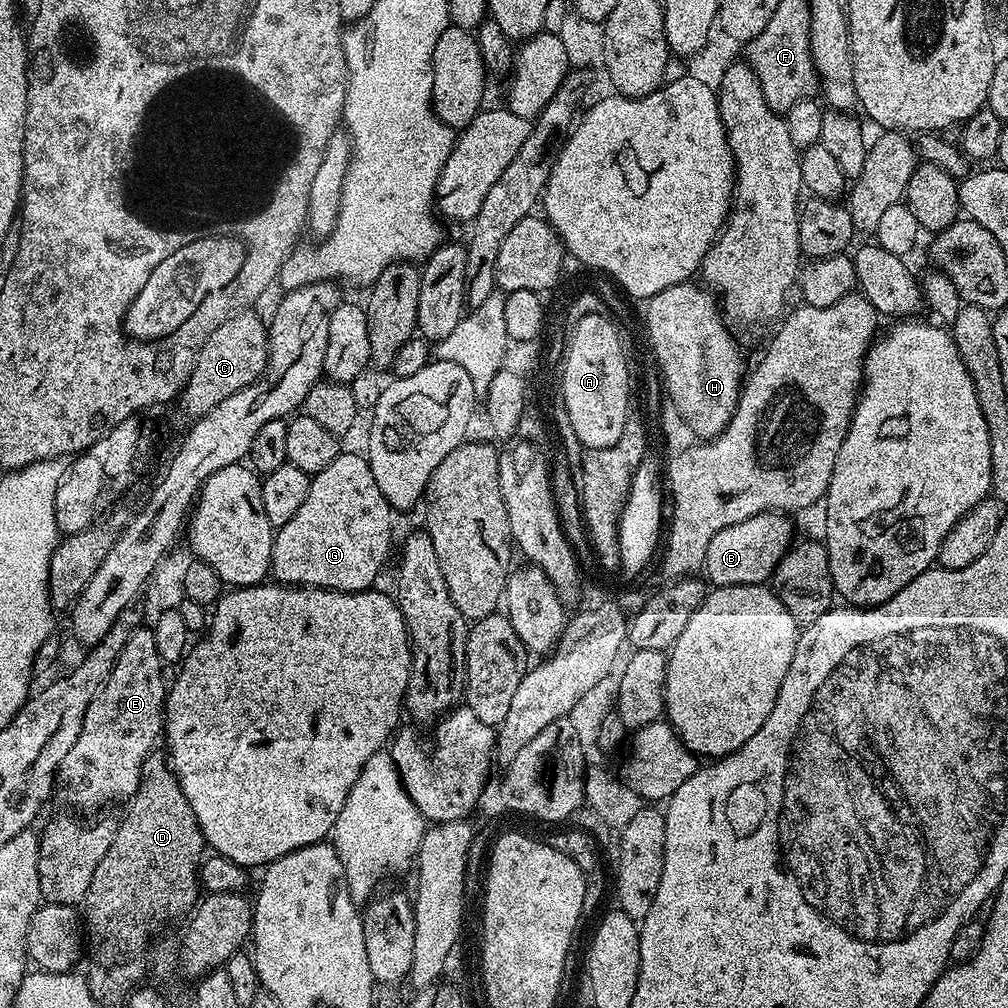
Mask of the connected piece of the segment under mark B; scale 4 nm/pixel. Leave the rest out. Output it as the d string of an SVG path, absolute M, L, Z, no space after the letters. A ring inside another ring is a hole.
M760 512L753 518L714 534L704 559L703 569L707 581L715 587L767 583L793 543L792 524L789 520L783 513Z

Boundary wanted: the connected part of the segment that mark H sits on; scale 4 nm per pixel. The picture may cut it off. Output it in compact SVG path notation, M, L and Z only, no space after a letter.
M685 282L647 297L648 340L652 343L651 355L655 359L663 360L672 394L680 404L680 409L690 414L693 428L696 428L692 436L715 438L728 425L736 404L740 401L742 385L746 380L746 368L744 372L744 356L740 353L731 330L724 325L726 320L717 297L707 287L697 284Z

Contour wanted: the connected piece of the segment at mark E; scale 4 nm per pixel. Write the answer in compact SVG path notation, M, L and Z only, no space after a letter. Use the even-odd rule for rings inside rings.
M141 626L130 634L126 646L122 646L122 654L118 654L118 662L114 662L114 670L106 678L100 692L90 702L86 710L86 718L82 722L82 734L78 734L78 742L70 746L70 754L62 758L60 767L54 777L58 796L72 808L100 808L111 800L123 801L131 798L140 785L140 771L148 756L153 755L156 739L159 741L164 727L164 702L166 699L165 665L158 654L158 645L154 642L151 627Z

